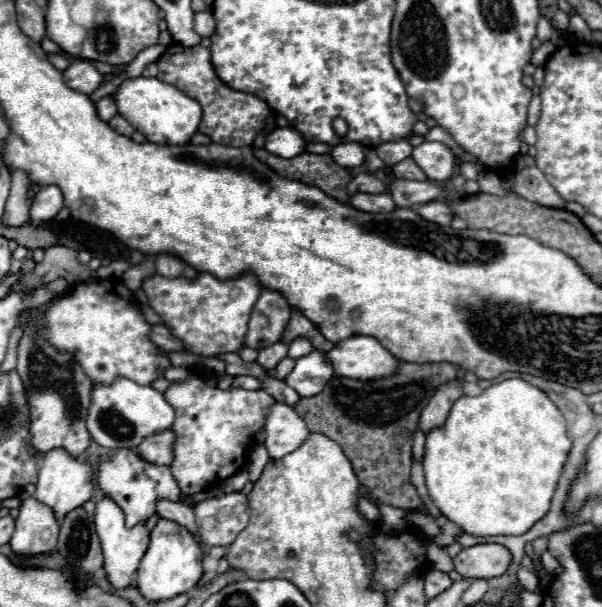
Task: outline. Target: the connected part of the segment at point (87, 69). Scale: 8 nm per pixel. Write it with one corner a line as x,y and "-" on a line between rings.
87,60
71,62
69,68
63,72
63,76
65,76
67,86
83,94
91,94
103,84
103,76

